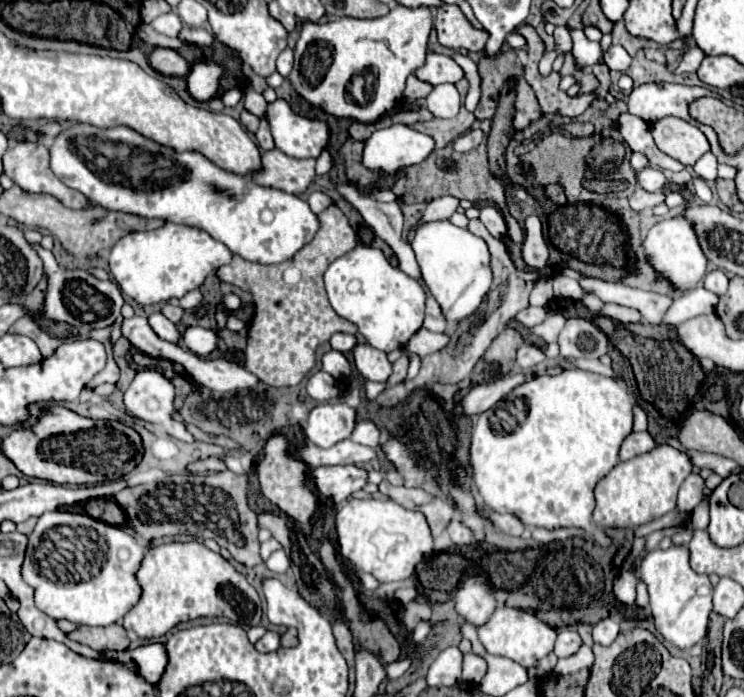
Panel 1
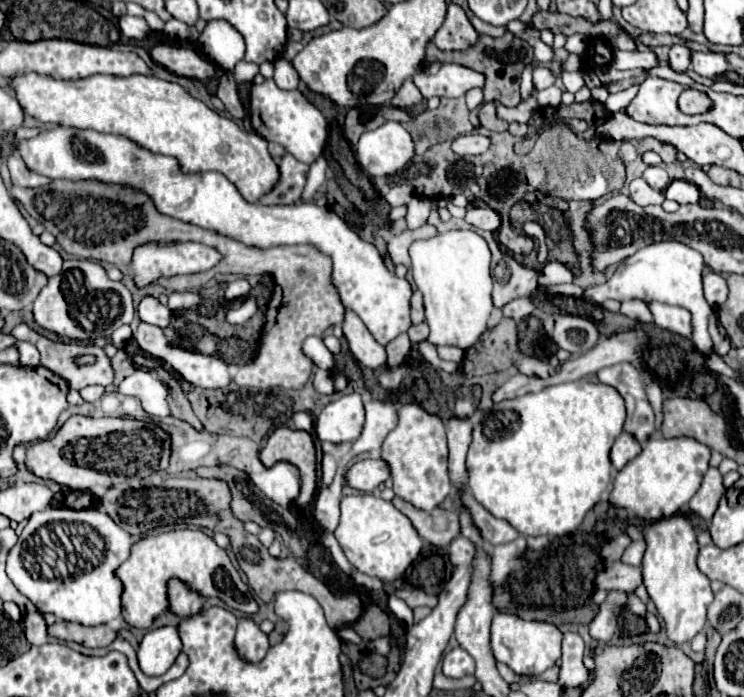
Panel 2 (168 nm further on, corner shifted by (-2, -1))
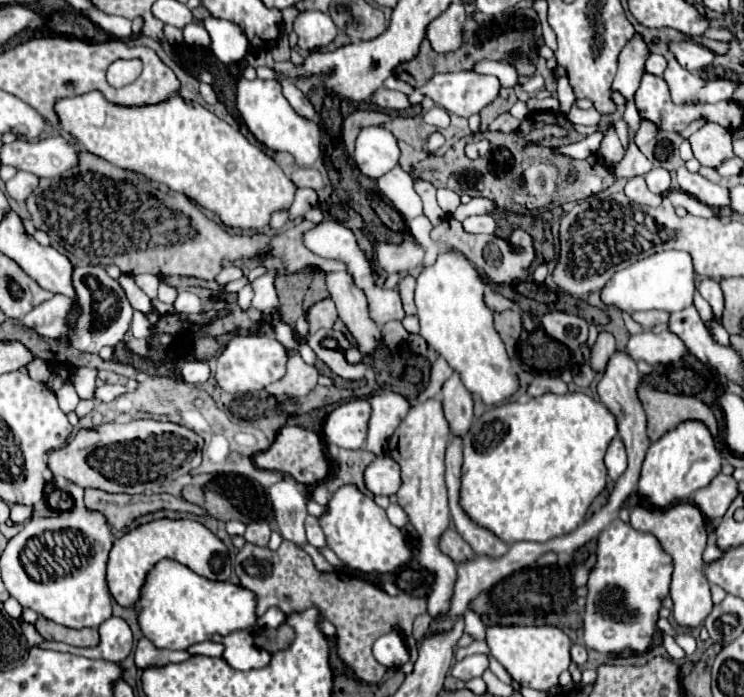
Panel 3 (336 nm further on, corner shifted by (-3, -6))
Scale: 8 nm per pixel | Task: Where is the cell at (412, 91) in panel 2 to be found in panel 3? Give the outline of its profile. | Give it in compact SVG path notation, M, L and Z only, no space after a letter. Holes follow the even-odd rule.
M381 87L381 89L377 89L373 93L373 103L379 105L379 107L383 107L383 109L395 109L395 111L409 107L407 95L403 95L401 91L385 89L385 87Z

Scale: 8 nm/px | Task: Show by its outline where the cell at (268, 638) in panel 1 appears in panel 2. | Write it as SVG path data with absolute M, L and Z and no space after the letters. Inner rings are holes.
M246 618L246 620L238 622L236 648L248 662L258 662L266 656L266 652L270 648L270 640L252 620Z

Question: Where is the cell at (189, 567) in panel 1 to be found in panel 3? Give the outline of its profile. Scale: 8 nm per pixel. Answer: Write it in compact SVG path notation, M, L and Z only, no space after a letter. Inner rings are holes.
M155 519L127 531L123 537L113 541L107 559L107 587L115 601L123 607L133 607L139 599L139 589L147 571L165 557L175 559L213 581L227 581L231 575L231 561L225 543L205 525L195 519Z

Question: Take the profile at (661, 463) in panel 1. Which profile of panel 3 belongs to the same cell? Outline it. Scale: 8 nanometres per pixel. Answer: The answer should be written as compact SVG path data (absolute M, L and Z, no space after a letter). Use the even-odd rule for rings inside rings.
M687 419L681 421L675 429L667 431L655 443L651 443L639 479L639 495L659 509L669 507L673 503L691 501L693 493L705 487L719 471L721 453L715 447L711 431L705 427L705 423L697 419Z

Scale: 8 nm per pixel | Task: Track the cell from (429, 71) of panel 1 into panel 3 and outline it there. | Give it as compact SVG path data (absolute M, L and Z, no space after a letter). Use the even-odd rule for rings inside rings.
M461 71L461 73L437 73L427 85L415 89L415 91L409 95L409 103L411 103L411 105L417 105L417 103L421 103L423 97L431 97L431 99L433 99L439 107L443 107L445 111L469 119L471 115L479 113L485 105L493 103L493 101L499 97L499 89L501 89L501 83L499 83L499 79L493 77L493 75L477 75L477 73L471 73L471 71Z

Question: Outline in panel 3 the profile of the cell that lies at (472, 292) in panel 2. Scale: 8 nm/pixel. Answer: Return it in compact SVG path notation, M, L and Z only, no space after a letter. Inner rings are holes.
M445 251L437 257L437 263L425 267L423 273L417 277L415 289L415 303L417 303L417 317L419 317L419 335L433 347L455 373L459 373L463 385L471 395L477 395L485 405L497 405L519 391L519 377L511 369L511 359L505 351L505 343L501 341L499 333L493 327L493 311L483 301L485 283L481 281L477 269L457 255L455 251Z

